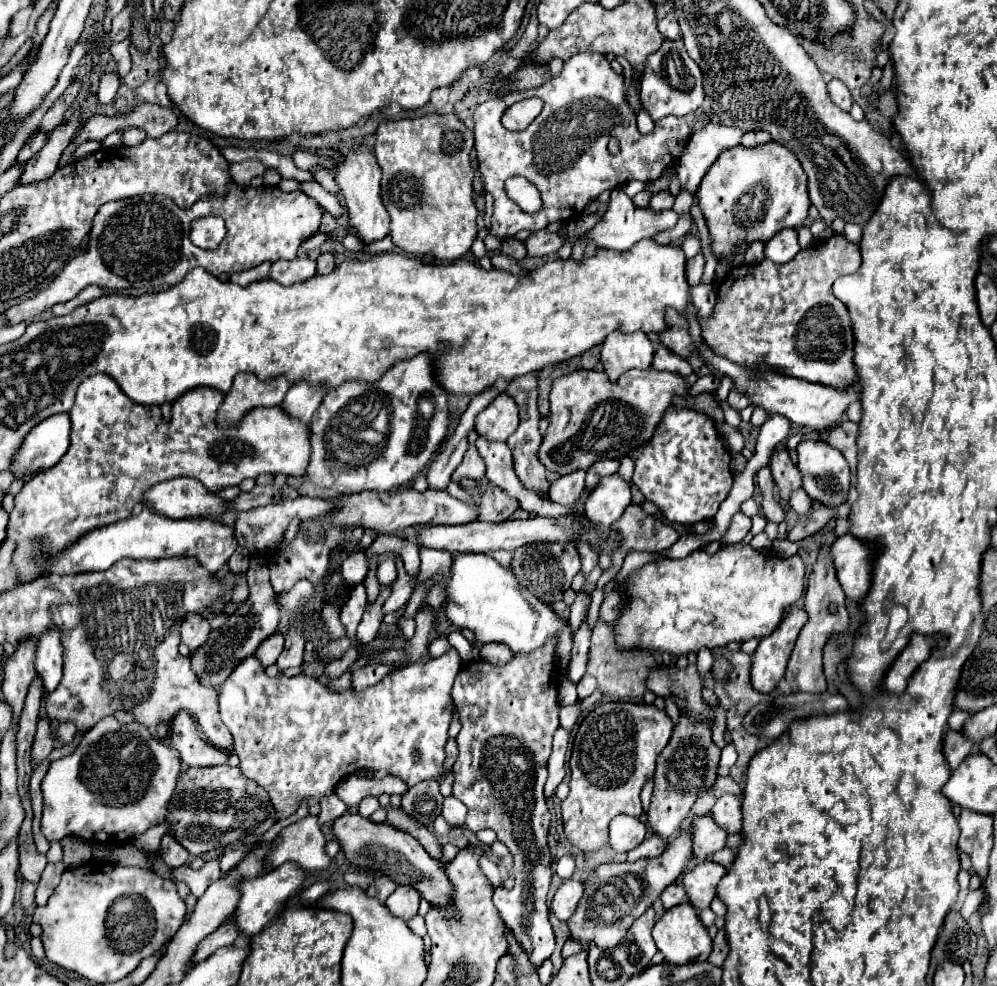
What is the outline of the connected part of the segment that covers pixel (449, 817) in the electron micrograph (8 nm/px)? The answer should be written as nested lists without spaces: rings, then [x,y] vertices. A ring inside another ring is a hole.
[[[448,796],[444,798],[444,810],[442,810],[442,816],[444,820],[454,826],[454,828],[460,828],[464,826],[464,816],[466,816],[466,806],[454,798],[454,796]]]

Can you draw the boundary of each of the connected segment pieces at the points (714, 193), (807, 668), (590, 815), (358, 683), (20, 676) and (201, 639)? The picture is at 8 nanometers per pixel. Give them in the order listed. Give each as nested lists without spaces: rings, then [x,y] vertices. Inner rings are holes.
[[[774,140],[756,148],[734,146],[724,150],[702,178],[696,194],[710,230],[712,252],[718,258],[730,252],[744,252],[756,240],[766,242],[780,228],[798,230],[812,204],[800,160]]]
[[[820,544],[818,548],[818,558],[812,566],[812,572],[808,576],[808,588],[804,596],[804,608],[808,612],[808,622],[800,630],[800,636],[796,638],[796,646],[790,654],[788,666],[786,666],[786,676],[784,680],[790,684],[792,692],[816,692],[822,694],[826,692],[826,678],[822,674],[822,648],[828,638],[828,634],[842,634],[846,632],[850,624],[850,616],[844,606],[844,592],[840,588],[840,582],[836,578],[836,570],[830,558],[830,546]]]
[[[604,702],[580,724],[570,758],[570,794],[562,802],[566,838],[582,852],[598,852],[606,846],[608,824],[618,814],[642,814],[640,792],[654,776],[656,758],[668,744],[672,720],[664,710],[648,704]]]
[[[384,664],[360,668],[360,670],[356,670],[356,672],[352,674],[352,684],[350,684],[350,688],[352,688],[354,692],[362,692],[362,690],[366,690],[368,686],[376,684],[380,678],[384,678],[386,674],[394,672],[396,668],[398,668],[398,666],[384,666]]]
[[[22,640],[16,646],[16,652],[6,660],[4,664],[4,682],[2,682],[2,692],[4,700],[12,706],[14,712],[14,726],[20,716],[20,710],[24,706],[24,696],[28,692],[30,682],[38,676],[34,668],[34,656],[36,656],[36,646],[38,640]]]
[[[188,616],[188,620],[184,620],[180,632],[182,632],[182,642],[190,648],[190,654],[194,654],[198,648],[204,646],[212,628],[204,616]]]

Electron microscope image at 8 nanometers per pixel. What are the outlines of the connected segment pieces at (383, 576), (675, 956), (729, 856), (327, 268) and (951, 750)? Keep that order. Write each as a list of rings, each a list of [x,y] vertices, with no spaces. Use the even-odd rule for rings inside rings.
[[[384,560],[378,566],[378,582],[380,584],[390,584],[396,578],[396,566],[392,560]]]
[[[684,902],[666,910],[654,926],[654,942],[670,964],[704,962],[712,952],[712,940],[692,904]]]
[[[722,848],[720,852],[716,852],[716,856],[712,856],[712,860],[718,862],[718,864],[722,864],[724,868],[730,868],[734,864],[734,856],[736,854],[730,848]]]
[[[320,254],[316,260],[316,274],[330,274],[334,270],[334,256],[332,254]]]
[[[948,730],[944,736],[944,758],[950,766],[950,770],[956,770],[960,766],[960,762],[972,752],[972,742],[966,740],[960,732],[952,732]]]

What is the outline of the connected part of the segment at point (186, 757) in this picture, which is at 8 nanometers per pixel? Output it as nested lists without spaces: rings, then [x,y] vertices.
[[[180,712],[172,722],[170,744],[180,752],[180,758],[188,766],[218,766],[228,762],[224,750],[216,750],[216,746],[202,738],[198,724],[188,716],[188,712]]]

